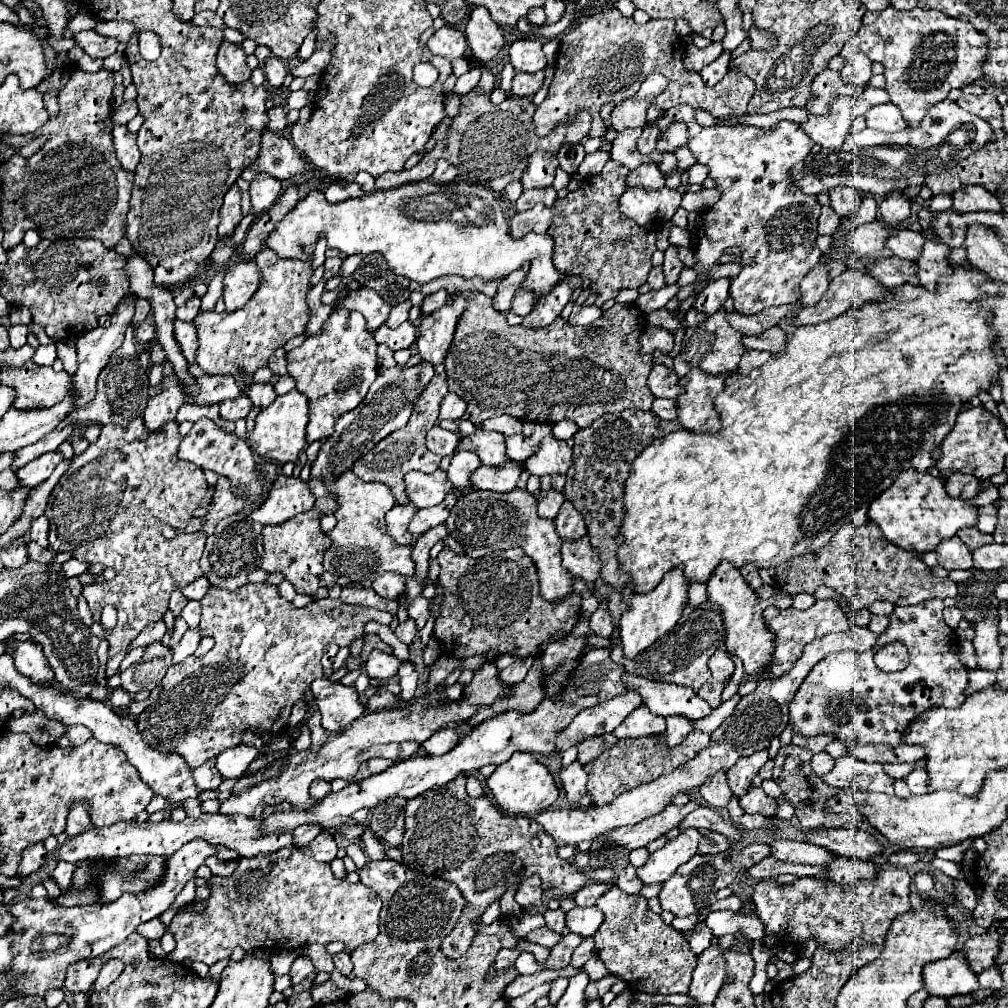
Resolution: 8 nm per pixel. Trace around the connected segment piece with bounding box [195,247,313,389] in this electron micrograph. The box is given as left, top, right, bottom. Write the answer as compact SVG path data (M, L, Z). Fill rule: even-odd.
M263 247L255 255L255 263L259 265L261 283L247 305L233 313L209 311L195 317L195 327L199 335L197 365L203 367L207 375L233 375L243 389L245 383L239 379L237 369L241 367L245 373L253 375L259 367L265 367L267 359L279 347L283 347L291 337L301 335L307 329L311 317L311 309L305 301L307 293L311 291L311 259L281 259L271 249Z

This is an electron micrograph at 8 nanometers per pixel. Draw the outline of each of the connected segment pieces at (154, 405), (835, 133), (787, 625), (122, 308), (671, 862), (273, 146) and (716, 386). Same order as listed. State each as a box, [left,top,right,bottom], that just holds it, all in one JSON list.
[[143,373,185,429],[801,97,853,151],[767,599,845,677],[69,295,135,413],[637,827,703,885],[241,129,323,189],[675,369,725,433]]

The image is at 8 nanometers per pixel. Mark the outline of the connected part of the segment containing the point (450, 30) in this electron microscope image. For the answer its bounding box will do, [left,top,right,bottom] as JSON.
[427,25,467,61]

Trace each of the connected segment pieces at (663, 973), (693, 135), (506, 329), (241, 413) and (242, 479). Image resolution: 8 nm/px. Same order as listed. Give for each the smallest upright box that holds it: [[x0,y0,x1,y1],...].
[[593,887,697,993],[665,104,821,315],[445,291,653,429],[219,393,251,421],[177,419,265,505]]

